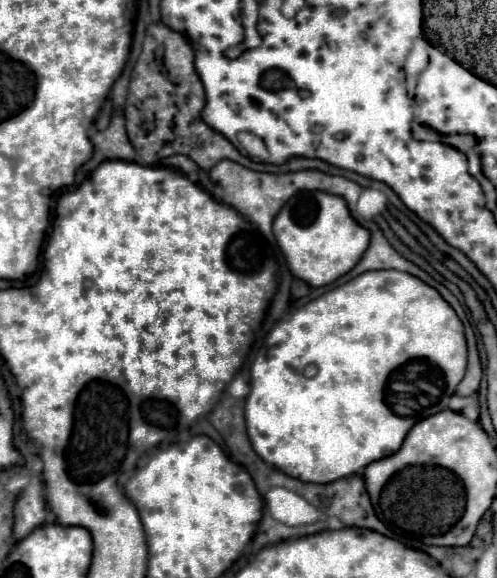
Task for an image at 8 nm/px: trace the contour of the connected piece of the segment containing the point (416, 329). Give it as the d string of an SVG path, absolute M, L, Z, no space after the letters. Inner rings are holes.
M401 270L363 272L357 278L345 282L343 286L337 286L337 288L329 290L327 294L315 298L313 302L305 304L303 308L293 312L293 316L289 320L277 322L275 328L267 334L263 356L257 358L255 366L251 368L251 382L249 382L251 392L245 402L247 434L251 438L255 452L265 462L279 468L281 472L285 472L293 478L299 478L303 482L313 482L313 484L335 482L339 478L357 474L369 462L375 462L375 460L387 458L389 454L395 454L401 448L405 434L411 430L411 426L415 426L417 422L421 422L441 410L447 410L449 398L455 394L457 384L465 376L465 368L467 368L467 340L465 340L463 322L459 320L455 310L445 302L445 298L435 288L431 288L417 276L401 272ZM309 364L313 364L317 368L315 376L305 376L305 370Z

